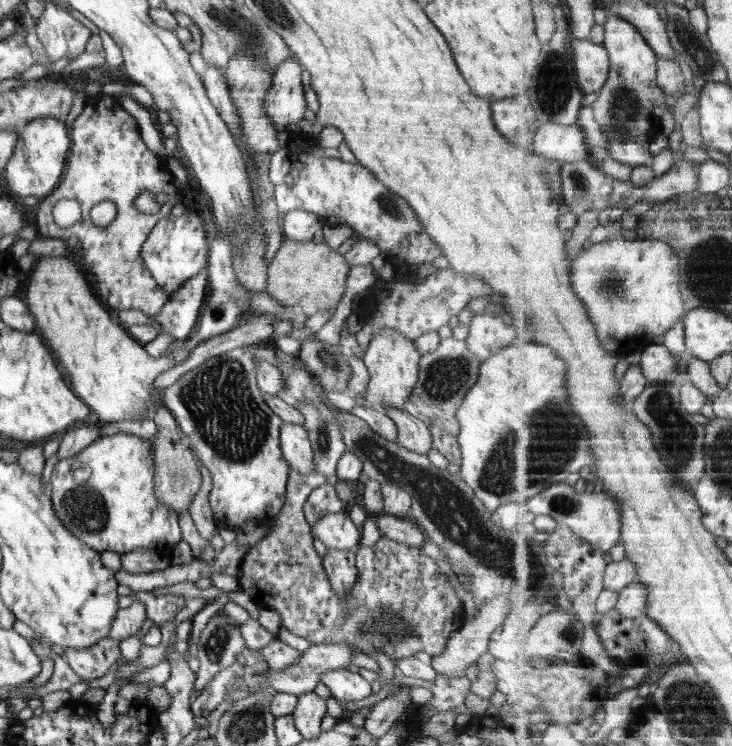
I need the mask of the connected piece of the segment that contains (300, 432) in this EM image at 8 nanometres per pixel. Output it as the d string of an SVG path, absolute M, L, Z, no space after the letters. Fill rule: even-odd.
M284 423L280 428L280 446L290 467L302 474L316 473L313 446L303 425Z

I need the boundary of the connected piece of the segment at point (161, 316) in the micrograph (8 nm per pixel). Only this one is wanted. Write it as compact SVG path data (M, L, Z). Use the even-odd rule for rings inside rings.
M204 270L186 280L169 296L160 312L152 316L160 323L162 333L173 336L176 340L187 338L198 323L208 284L207 271Z

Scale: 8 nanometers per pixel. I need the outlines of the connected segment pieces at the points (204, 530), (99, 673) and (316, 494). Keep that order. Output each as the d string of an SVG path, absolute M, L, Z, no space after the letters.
M195 454L194 457L199 465L203 483L200 491L194 495L194 499L190 503L189 512L198 529L198 534L210 543L211 538L217 533L217 523L215 522L212 507L208 503L208 496L210 496L210 490L212 490L211 476L209 470L199 462L199 458Z
M107 637L92 648L66 648L63 658L83 681L89 683L102 678L121 658L120 643Z
M327 482L316 488L303 505L305 519L310 526L318 522L318 519L326 513L339 513L343 509L345 507L336 494L336 487L330 486Z

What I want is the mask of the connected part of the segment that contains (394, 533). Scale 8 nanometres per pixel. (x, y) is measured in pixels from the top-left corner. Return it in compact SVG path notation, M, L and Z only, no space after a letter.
M381 514L376 519L376 524L382 537L388 537L396 542L420 547L428 540L422 529L409 518Z

